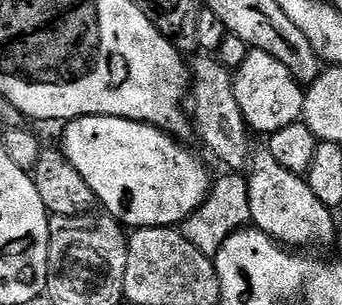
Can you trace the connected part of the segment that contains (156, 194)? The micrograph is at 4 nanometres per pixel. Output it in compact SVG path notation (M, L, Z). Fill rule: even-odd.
M81 115L78 119L69 120L65 124L66 127L62 131L62 144L60 150L66 156L67 163L72 165L72 169L76 173L80 173L80 177L84 177L84 181L88 185L88 189L94 194L95 200L100 204L101 210L107 215L111 215L113 219L118 220L126 229L137 229L139 227L178 227L186 222L186 218L197 209L200 204L206 200L212 186L212 178L206 172L206 167L182 144L175 136L169 135L167 131L160 130L159 127L150 127L146 123L140 121L132 121L124 117L112 117L111 115Z

